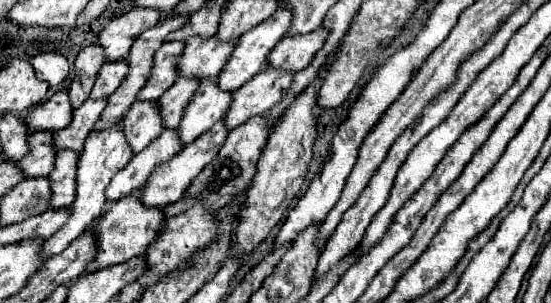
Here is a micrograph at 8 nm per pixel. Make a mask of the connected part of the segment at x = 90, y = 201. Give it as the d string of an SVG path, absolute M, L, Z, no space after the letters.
M113 125L111 129L107 131L101 131L101 133L91 133L89 139L85 141L85 147L79 155L79 161L77 161L77 195L75 195L75 201L71 205L71 215L67 219L67 223L63 223L63 227L43 243L43 257L49 259L53 255L59 255L63 249L69 247L69 243L73 239L77 239L85 227L89 227L103 211L103 205L105 205L105 189L107 185L111 183L113 175L117 171L121 171L129 161L131 161L133 153L131 153L131 147L123 135L123 127L121 125Z

